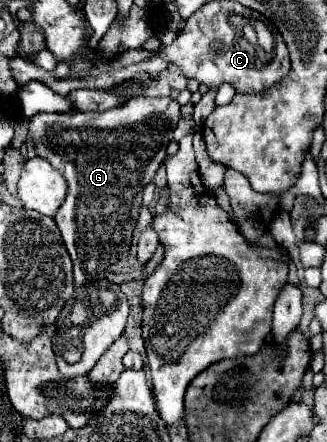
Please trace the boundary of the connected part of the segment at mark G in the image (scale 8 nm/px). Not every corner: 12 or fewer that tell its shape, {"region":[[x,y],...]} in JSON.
{"region":[[170,97],[36,113],[68,183],[74,285],[128,265],[142,193],[180,121]]}

